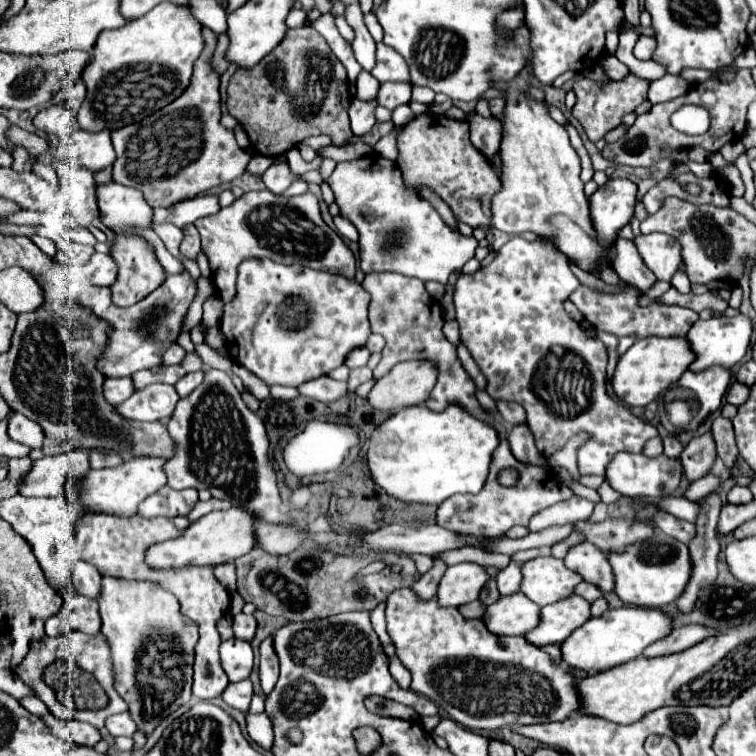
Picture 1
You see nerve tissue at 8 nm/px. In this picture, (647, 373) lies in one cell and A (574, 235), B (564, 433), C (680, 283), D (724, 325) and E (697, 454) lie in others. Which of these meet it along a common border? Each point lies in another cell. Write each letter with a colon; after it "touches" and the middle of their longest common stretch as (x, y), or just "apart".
A: apart
B: touches (618, 397)
C: apart
D: touches (692, 349)
E: apart

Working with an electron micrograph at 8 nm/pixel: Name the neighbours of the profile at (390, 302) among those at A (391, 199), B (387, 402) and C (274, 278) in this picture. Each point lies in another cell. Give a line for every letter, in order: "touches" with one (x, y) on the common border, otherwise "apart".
A: touches (397, 272)
B: touches (417, 359)
C: touches (368, 306)

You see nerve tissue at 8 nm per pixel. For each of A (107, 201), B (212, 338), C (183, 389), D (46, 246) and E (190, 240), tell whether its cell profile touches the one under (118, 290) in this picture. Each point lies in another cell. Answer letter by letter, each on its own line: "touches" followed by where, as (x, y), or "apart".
A: touches (126, 233)
B: apart
C: apart
D: apart
E: apart

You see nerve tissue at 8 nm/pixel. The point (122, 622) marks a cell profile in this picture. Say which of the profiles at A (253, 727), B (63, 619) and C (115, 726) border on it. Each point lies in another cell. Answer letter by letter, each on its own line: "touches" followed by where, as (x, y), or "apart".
A: apart
B: touches (99, 614)
C: touches (133, 719)

